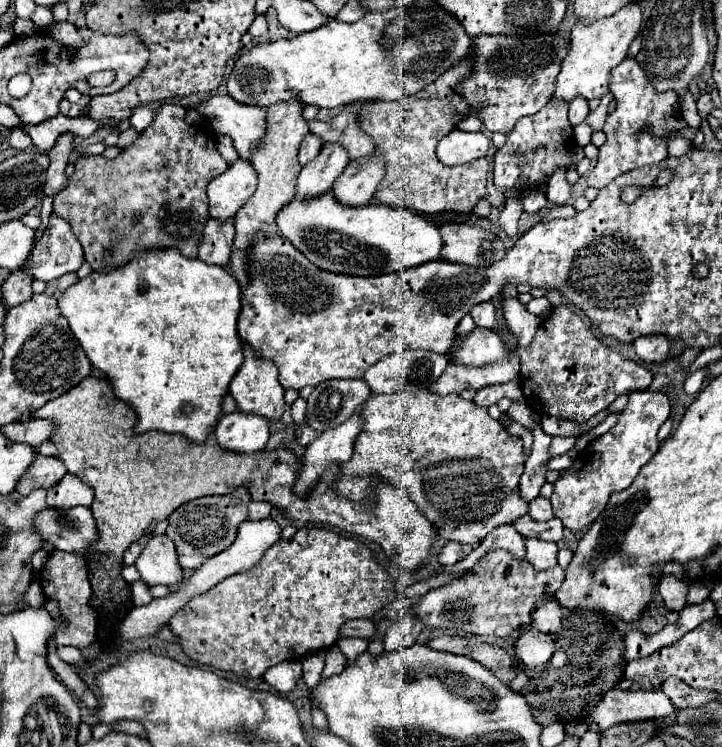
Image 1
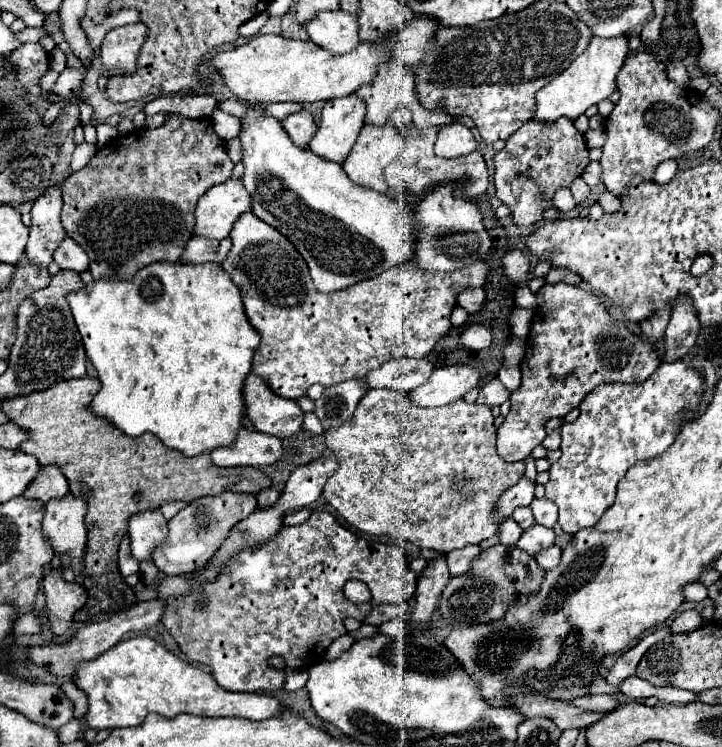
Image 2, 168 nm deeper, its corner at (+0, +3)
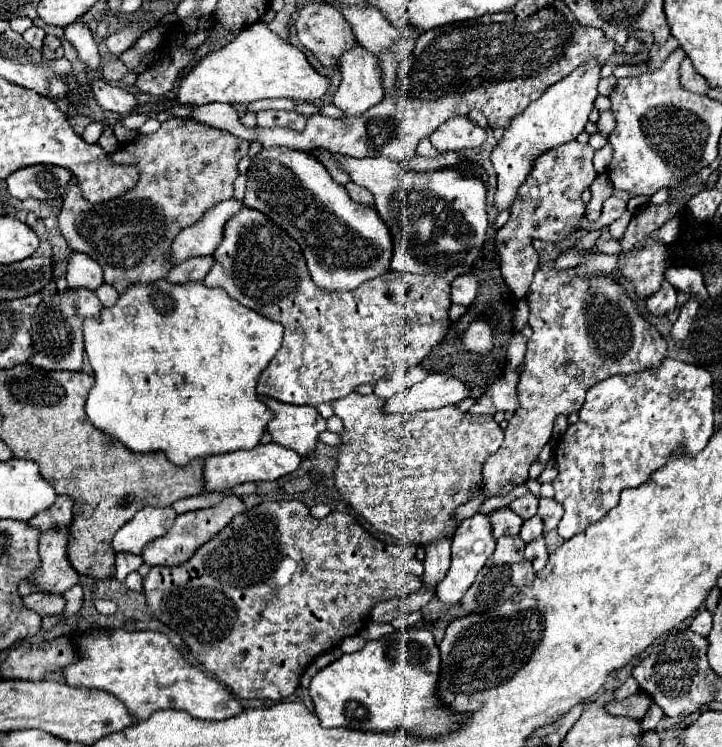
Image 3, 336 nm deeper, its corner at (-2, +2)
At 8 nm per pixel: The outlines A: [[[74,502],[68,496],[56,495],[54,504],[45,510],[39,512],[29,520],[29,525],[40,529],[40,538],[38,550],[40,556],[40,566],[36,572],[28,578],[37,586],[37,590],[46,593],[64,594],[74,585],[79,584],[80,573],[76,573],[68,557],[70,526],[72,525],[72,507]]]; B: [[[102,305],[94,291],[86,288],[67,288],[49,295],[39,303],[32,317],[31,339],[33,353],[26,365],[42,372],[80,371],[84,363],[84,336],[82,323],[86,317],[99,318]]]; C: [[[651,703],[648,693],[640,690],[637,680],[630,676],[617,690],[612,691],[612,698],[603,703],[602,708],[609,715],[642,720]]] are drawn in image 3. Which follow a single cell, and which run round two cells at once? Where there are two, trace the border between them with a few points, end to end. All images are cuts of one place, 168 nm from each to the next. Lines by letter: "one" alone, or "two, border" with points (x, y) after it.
A: two, border (69, 528), (63, 526), (49, 527), (40, 532)
B: one
C: two, border (640, 690), (624, 699), (611, 698)

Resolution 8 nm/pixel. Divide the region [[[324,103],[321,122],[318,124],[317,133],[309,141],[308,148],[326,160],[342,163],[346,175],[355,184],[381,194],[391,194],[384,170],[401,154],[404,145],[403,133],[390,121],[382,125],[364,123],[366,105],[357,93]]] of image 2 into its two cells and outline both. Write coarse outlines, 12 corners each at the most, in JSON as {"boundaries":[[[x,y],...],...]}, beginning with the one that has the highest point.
{"boundaries":[[[357,93],[324,101],[308,148],[343,163],[366,105]],[[364,123],[346,175],[368,190],[391,194],[384,170],[404,145],[395,124]]]}

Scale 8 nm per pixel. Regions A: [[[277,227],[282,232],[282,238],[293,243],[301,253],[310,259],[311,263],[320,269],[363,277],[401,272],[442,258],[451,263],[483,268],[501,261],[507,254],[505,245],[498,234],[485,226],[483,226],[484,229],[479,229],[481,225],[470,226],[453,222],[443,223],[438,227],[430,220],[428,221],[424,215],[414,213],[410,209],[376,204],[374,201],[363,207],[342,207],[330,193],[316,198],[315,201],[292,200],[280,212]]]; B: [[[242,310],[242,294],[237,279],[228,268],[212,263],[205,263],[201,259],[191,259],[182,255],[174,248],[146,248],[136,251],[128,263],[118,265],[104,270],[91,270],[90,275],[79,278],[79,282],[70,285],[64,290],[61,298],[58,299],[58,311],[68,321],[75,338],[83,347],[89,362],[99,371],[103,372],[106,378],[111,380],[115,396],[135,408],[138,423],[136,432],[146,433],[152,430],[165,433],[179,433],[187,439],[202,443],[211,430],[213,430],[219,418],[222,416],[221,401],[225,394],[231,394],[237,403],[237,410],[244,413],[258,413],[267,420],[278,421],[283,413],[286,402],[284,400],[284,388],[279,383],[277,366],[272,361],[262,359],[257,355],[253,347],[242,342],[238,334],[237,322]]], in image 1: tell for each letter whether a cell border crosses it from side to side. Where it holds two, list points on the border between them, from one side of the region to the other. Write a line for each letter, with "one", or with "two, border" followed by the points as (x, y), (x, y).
A: two, border (439, 227), (438, 230), (443, 240), (443, 248), (440, 251), (442, 257)
B: two, border (242, 342), (243, 362), (228, 384), (228, 393)

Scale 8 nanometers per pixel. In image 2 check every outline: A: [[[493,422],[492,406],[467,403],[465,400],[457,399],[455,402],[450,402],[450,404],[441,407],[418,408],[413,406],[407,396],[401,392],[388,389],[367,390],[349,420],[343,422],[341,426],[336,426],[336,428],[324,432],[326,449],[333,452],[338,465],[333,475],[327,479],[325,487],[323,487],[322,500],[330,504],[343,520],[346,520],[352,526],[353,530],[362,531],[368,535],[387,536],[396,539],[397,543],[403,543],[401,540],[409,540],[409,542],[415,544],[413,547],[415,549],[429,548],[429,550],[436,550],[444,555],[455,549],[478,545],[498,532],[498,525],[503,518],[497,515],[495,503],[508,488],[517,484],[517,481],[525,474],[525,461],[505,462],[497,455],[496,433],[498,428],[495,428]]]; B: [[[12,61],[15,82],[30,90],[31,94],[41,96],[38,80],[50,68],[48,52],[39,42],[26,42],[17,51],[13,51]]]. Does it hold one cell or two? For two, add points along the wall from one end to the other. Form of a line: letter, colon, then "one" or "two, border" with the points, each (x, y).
A: one
B: one

